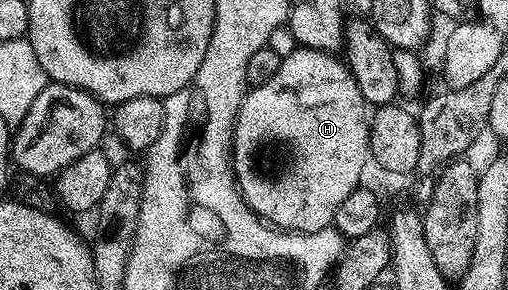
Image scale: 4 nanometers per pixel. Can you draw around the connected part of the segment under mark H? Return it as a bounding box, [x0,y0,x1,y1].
[231,47,371,235]

